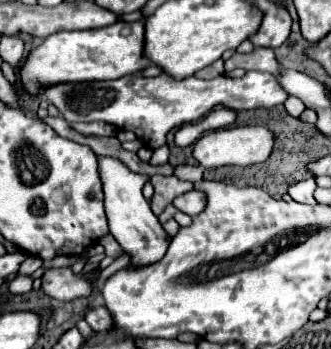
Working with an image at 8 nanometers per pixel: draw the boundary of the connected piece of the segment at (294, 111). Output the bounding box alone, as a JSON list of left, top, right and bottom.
[284,95,306,118]

